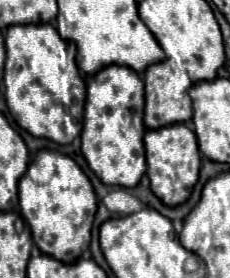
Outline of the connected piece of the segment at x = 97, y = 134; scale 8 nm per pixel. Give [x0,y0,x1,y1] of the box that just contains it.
[81,64,145,188]

